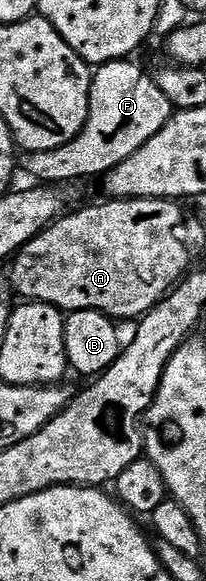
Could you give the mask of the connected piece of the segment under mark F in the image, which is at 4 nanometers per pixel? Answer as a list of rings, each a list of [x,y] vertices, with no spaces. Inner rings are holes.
[[[127,59],[100,63],[91,77],[92,93],[83,131],[76,139],[52,151],[33,151],[26,156],[32,180],[43,185],[71,183],[74,179],[102,177],[121,161],[133,157],[147,141],[166,125],[173,114],[169,97],[161,93],[154,78]]]

